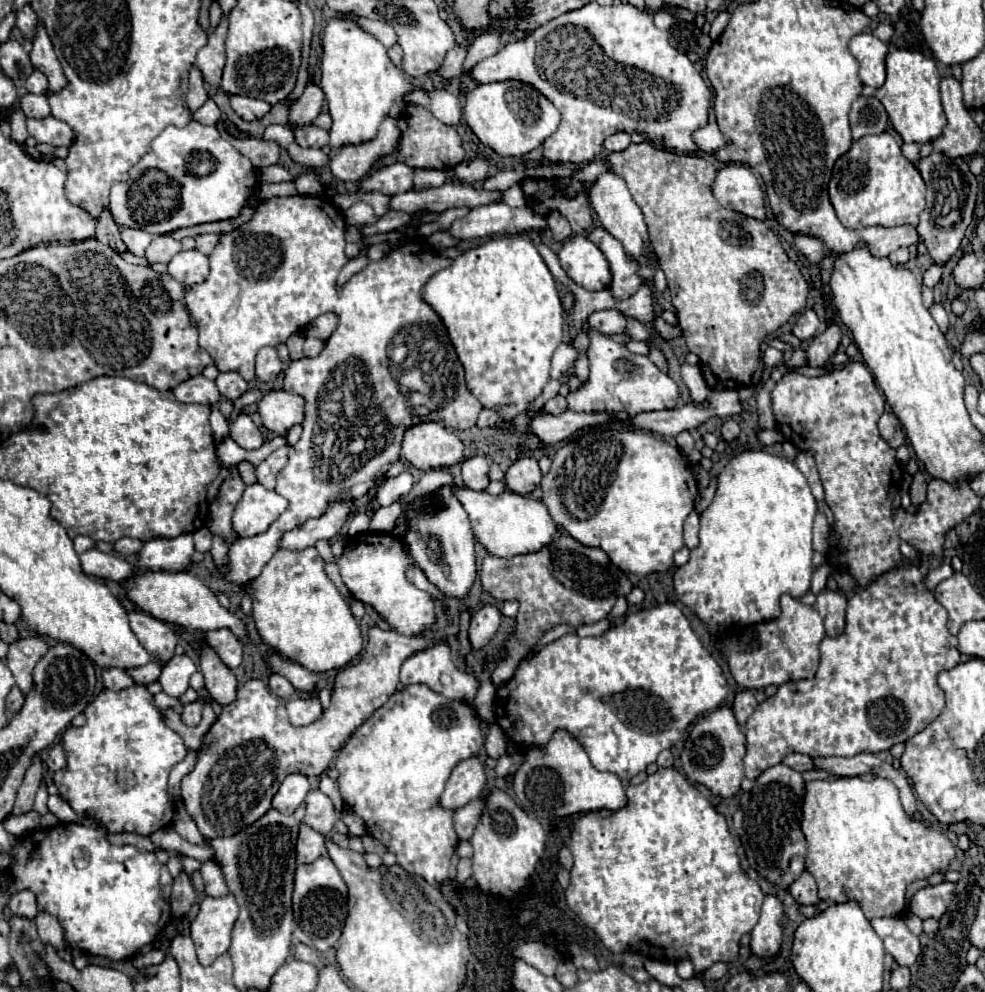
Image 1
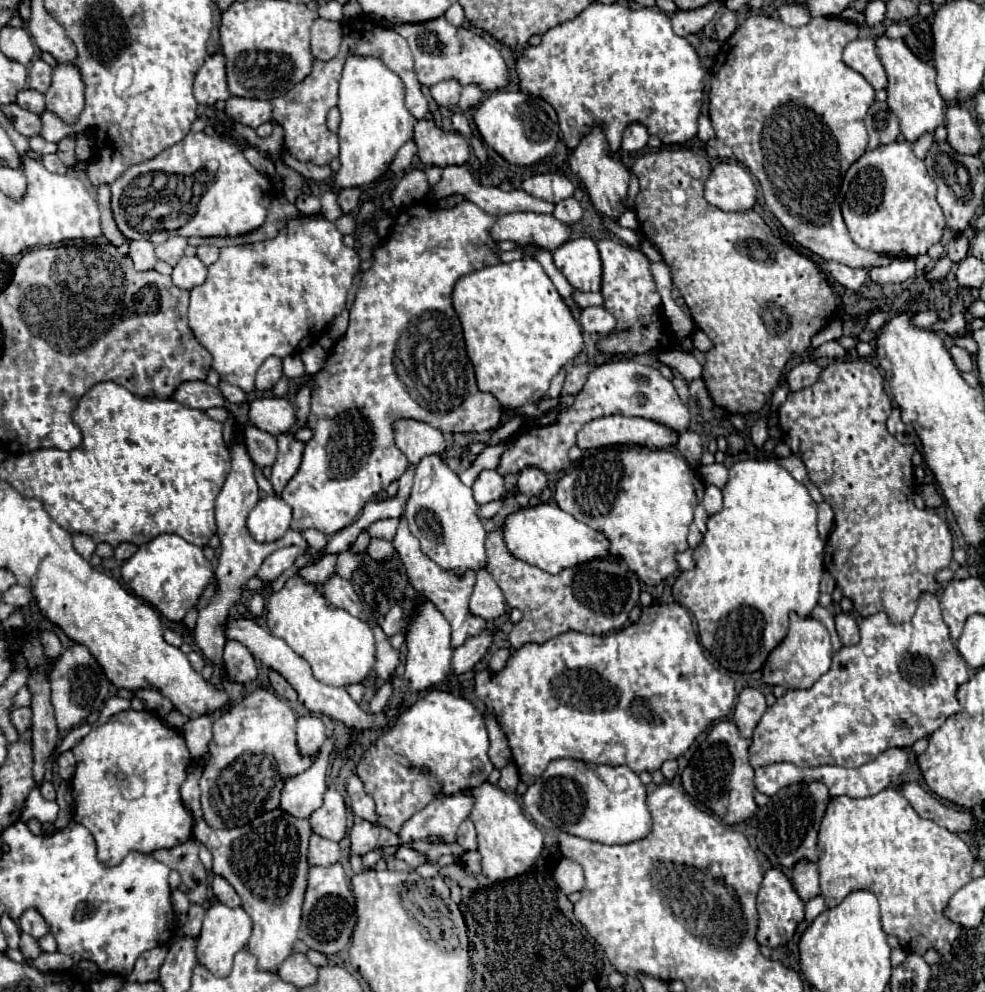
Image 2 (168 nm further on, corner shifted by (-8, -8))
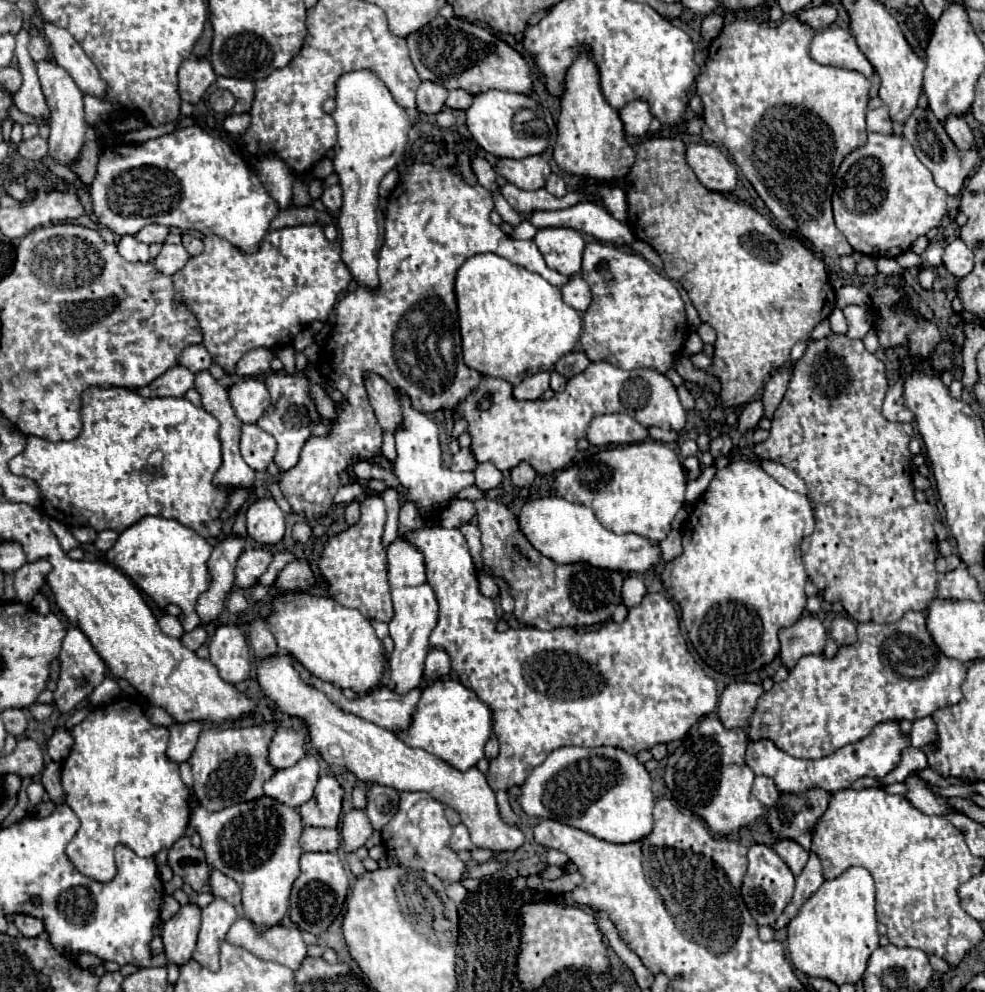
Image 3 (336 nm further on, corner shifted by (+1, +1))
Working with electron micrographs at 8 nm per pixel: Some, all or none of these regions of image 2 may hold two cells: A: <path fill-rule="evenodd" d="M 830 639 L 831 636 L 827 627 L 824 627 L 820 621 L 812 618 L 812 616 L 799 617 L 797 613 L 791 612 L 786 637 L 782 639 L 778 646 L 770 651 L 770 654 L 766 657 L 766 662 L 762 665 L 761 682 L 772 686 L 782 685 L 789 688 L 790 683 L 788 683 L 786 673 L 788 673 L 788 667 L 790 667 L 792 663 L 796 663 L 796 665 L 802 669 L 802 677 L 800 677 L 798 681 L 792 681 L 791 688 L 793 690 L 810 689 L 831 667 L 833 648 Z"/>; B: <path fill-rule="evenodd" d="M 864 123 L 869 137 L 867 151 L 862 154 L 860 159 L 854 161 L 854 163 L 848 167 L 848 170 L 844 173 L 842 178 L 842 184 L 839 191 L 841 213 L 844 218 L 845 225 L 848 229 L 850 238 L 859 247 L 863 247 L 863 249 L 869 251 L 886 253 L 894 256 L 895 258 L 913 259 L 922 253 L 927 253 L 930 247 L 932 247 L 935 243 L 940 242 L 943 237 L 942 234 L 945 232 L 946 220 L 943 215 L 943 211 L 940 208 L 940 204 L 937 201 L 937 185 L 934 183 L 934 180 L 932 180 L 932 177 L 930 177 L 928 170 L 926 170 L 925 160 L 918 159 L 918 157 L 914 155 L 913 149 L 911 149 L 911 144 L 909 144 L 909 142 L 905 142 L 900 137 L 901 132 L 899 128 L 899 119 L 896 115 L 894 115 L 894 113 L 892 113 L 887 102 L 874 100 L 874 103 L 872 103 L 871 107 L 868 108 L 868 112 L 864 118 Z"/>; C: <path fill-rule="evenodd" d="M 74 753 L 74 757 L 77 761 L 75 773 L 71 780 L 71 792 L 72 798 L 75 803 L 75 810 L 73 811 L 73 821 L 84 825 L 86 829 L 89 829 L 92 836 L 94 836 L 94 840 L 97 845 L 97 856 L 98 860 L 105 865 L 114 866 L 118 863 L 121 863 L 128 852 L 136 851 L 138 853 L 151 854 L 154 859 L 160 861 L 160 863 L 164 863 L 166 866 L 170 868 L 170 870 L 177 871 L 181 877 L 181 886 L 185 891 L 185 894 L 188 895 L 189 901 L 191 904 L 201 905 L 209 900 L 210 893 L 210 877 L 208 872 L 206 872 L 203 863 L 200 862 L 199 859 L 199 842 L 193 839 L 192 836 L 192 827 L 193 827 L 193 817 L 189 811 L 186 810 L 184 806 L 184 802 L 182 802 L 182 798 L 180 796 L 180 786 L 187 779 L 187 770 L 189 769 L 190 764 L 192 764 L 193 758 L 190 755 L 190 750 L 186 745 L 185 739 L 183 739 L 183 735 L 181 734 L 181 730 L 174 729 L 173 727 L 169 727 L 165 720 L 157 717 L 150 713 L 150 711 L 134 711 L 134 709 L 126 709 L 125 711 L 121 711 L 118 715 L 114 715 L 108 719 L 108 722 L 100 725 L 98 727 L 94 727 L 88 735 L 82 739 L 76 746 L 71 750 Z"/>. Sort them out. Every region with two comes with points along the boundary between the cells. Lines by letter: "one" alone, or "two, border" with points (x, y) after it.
A: one
B: two, border (900, 138), (873, 148), (867, 148)
C: two, border (192, 839), (179, 842), (168, 848), (156, 848), (150, 853)

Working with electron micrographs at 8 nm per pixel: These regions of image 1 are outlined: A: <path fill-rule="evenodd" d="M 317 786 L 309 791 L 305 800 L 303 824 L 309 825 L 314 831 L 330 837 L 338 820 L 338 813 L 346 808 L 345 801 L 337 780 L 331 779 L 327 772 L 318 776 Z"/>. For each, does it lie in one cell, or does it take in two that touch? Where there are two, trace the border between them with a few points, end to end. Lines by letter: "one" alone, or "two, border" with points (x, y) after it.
A: two, border (317, 785), (328, 797), (337, 809)

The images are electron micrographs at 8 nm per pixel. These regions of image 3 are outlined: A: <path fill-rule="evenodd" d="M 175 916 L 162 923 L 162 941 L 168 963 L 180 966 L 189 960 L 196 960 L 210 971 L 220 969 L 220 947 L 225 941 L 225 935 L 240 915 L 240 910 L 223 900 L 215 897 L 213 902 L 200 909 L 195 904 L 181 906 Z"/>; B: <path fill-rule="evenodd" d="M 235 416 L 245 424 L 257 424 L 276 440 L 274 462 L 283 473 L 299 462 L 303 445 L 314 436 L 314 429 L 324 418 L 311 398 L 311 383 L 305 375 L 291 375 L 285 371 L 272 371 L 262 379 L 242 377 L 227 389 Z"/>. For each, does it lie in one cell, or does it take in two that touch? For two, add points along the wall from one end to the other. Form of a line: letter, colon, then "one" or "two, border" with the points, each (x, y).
A: two, border (202, 909), (196, 942), (191, 954), (192, 958)
B: two, border (262, 379), (264, 387), (268, 391), (270, 403), (256, 419), (256, 422)

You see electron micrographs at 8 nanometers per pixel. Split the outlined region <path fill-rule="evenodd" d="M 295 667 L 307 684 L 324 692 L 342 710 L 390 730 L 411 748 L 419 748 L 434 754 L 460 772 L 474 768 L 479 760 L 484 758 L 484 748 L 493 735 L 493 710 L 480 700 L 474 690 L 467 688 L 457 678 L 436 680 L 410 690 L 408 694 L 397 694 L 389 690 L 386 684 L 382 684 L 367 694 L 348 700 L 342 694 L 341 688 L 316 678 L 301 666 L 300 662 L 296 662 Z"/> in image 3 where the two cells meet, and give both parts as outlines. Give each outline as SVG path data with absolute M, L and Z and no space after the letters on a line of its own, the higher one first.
M296 662L295 667L299 670L300 675L305 679L307 684L315 686L317 690L324 692L324 694L335 702L335 704L339 705L342 710L356 714L356 716L368 720L369 722L373 722L373 724L385 728L385 730L390 730L397 735L407 731L411 726L411 721L416 712L417 703L419 703L423 686L410 690L408 694L397 694L397 692L389 690L386 684L382 684L378 686L378 688L370 690L367 694L358 695L354 700L348 700L342 694L341 688L337 688L337 686L333 686L330 682L325 682L325 680L316 678L313 674L309 673L306 668L301 666L300 662Z
M449 677L423 686L411 726L398 736L411 748L425 750L465 772L484 758L484 748L493 735L492 728L492 708L459 679Z

